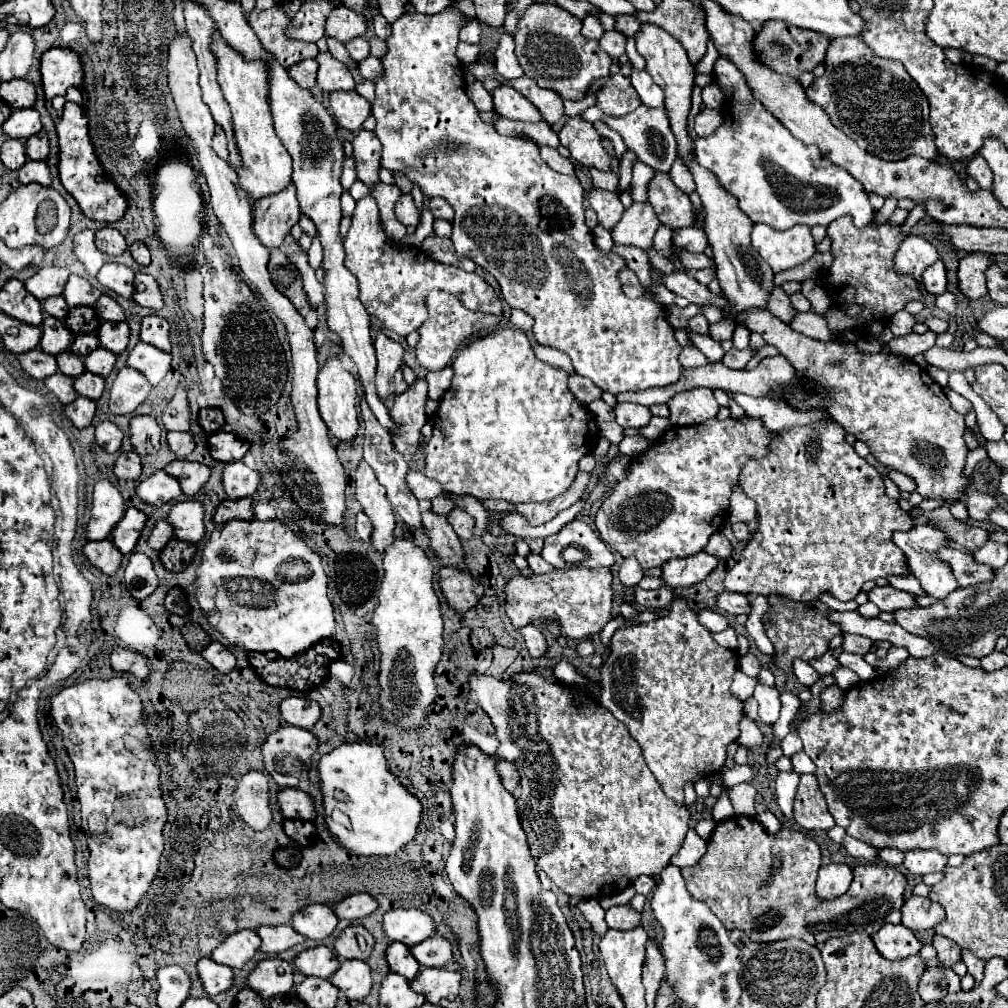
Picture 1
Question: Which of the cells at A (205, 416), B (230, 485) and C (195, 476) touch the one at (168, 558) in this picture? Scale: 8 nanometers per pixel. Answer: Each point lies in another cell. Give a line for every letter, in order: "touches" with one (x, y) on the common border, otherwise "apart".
A: apart
B: apart
C: apart

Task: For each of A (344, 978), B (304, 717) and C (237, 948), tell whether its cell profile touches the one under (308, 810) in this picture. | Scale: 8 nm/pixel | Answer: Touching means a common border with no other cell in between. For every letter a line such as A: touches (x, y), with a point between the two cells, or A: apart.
A: apart
B: apart
C: apart

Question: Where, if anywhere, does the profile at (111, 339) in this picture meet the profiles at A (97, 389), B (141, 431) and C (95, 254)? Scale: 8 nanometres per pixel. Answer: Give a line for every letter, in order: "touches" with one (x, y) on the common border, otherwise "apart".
A: apart
B: apart
C: apart

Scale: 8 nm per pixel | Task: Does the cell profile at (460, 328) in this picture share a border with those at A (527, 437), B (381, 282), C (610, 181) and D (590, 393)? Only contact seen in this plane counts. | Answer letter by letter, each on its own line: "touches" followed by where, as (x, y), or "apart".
A: touches (468, 340)
B: touches (454, 297)
C: apart
D: apart

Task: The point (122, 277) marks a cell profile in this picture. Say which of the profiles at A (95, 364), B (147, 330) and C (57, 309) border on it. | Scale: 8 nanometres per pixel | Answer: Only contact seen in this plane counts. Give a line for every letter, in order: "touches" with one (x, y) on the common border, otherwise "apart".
A: apart
B: apart
C: apart

